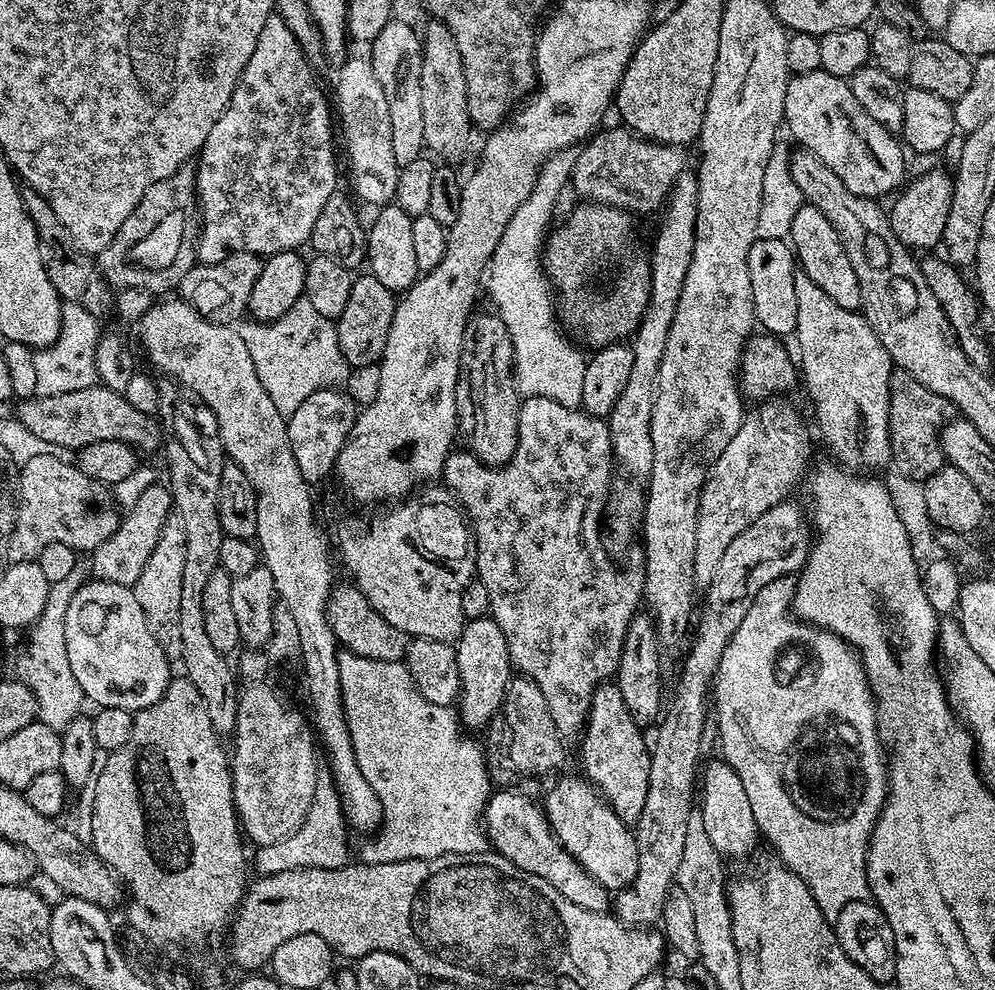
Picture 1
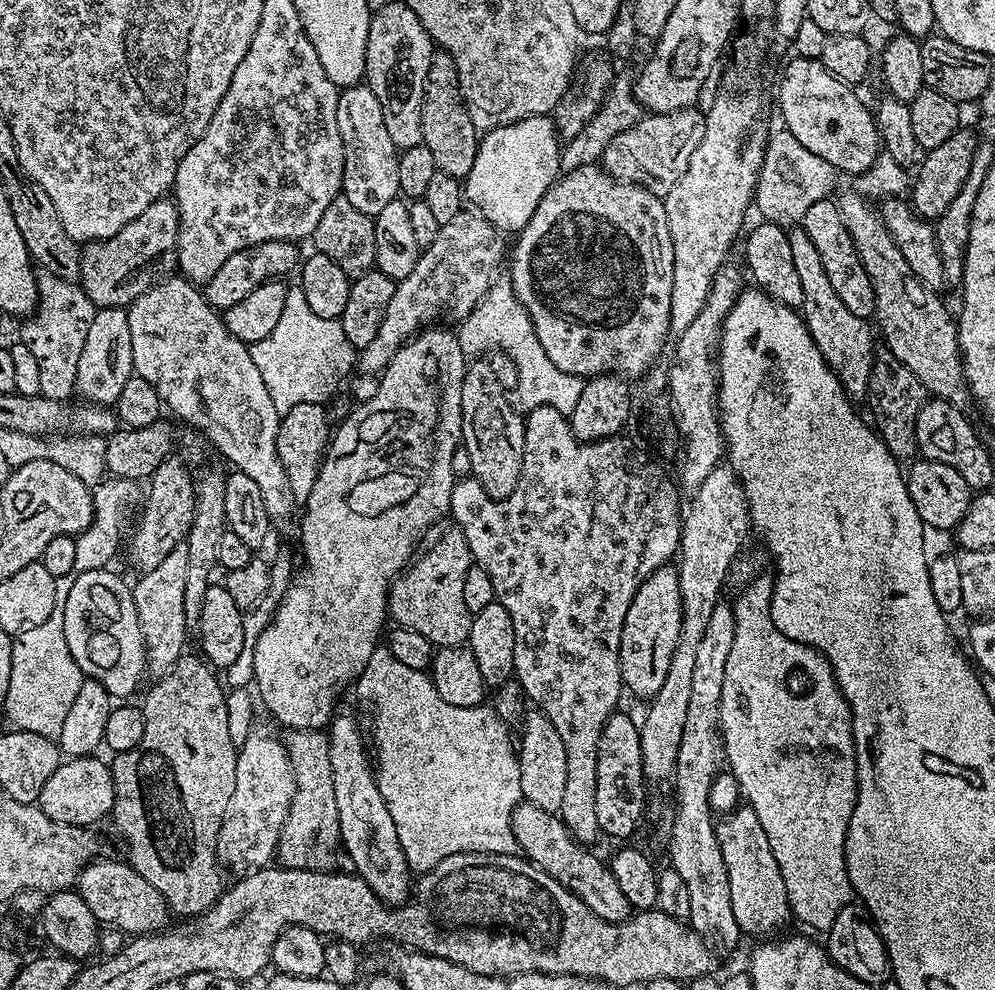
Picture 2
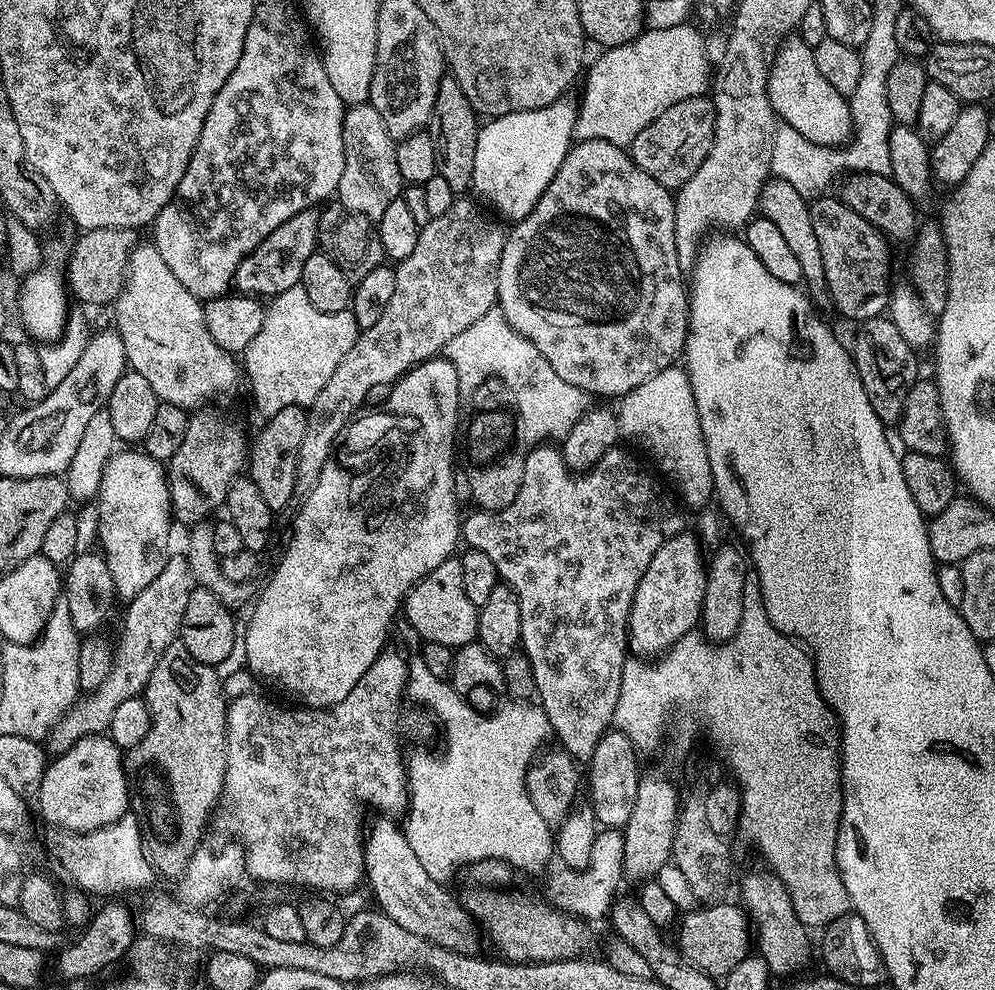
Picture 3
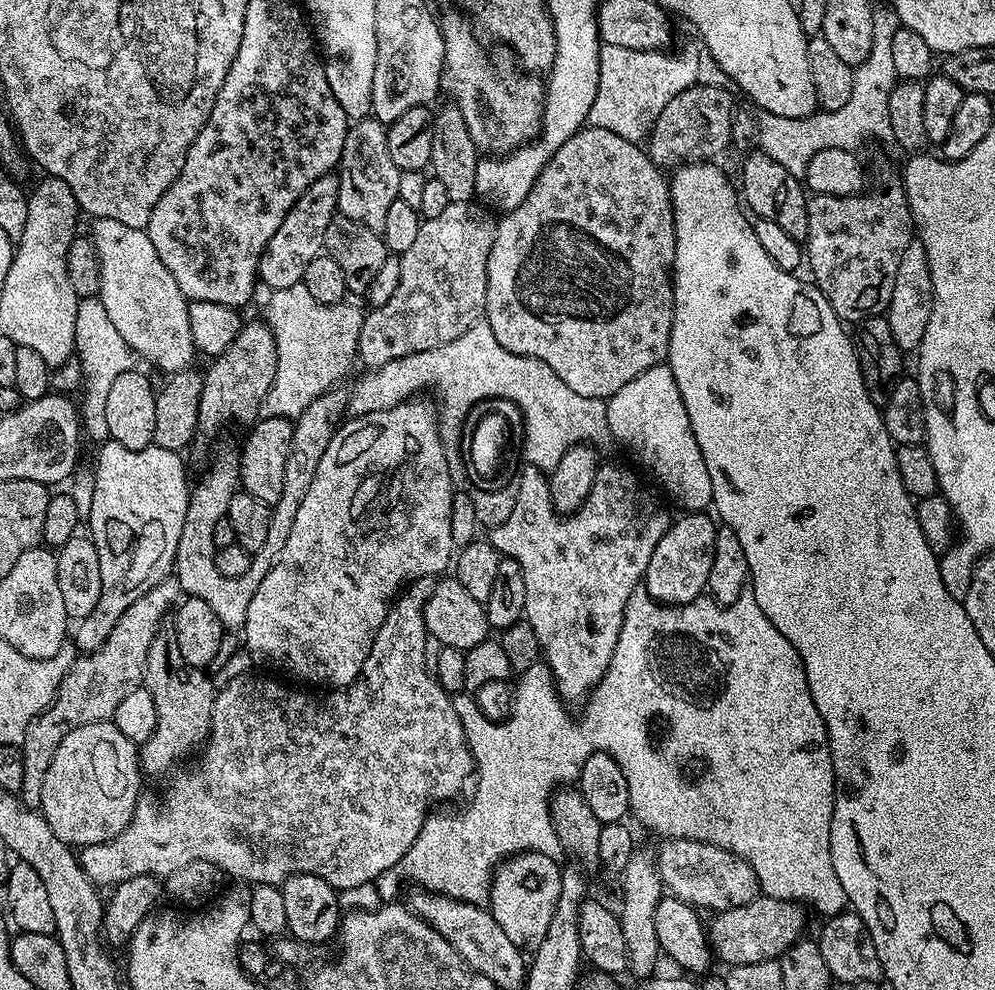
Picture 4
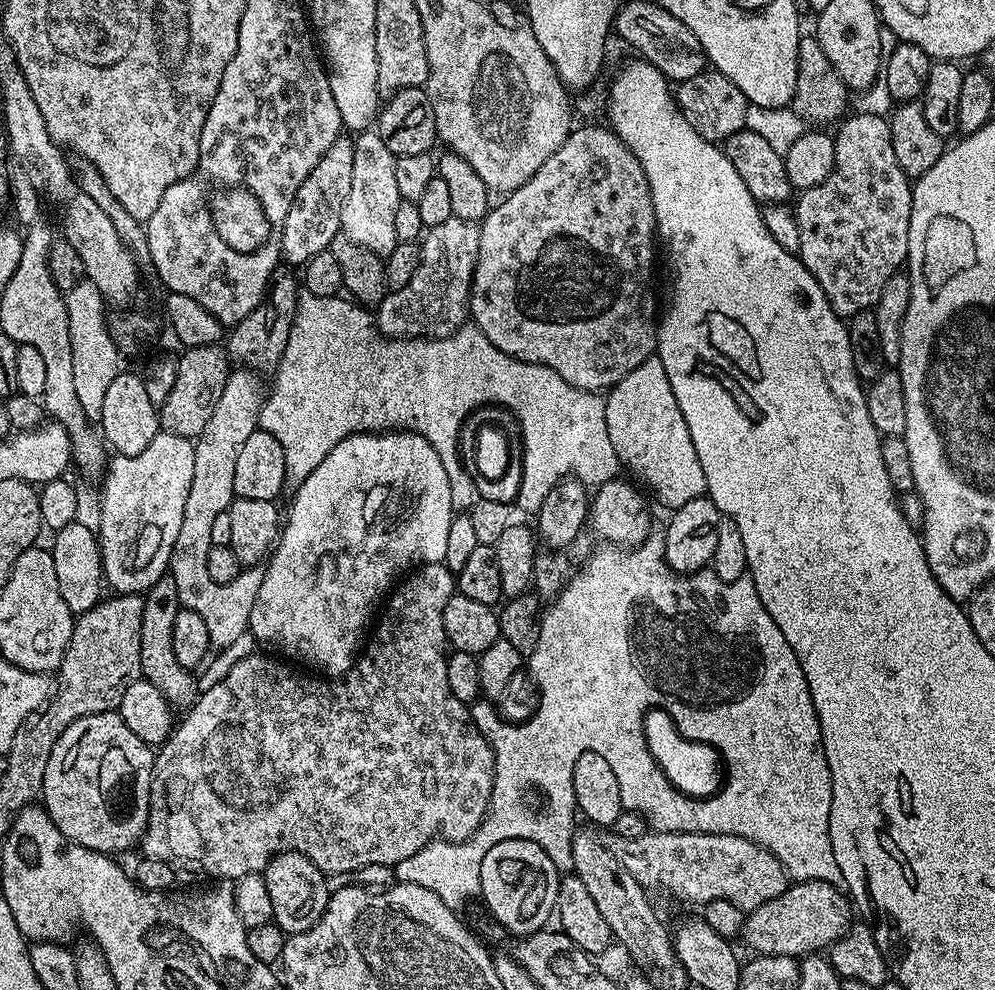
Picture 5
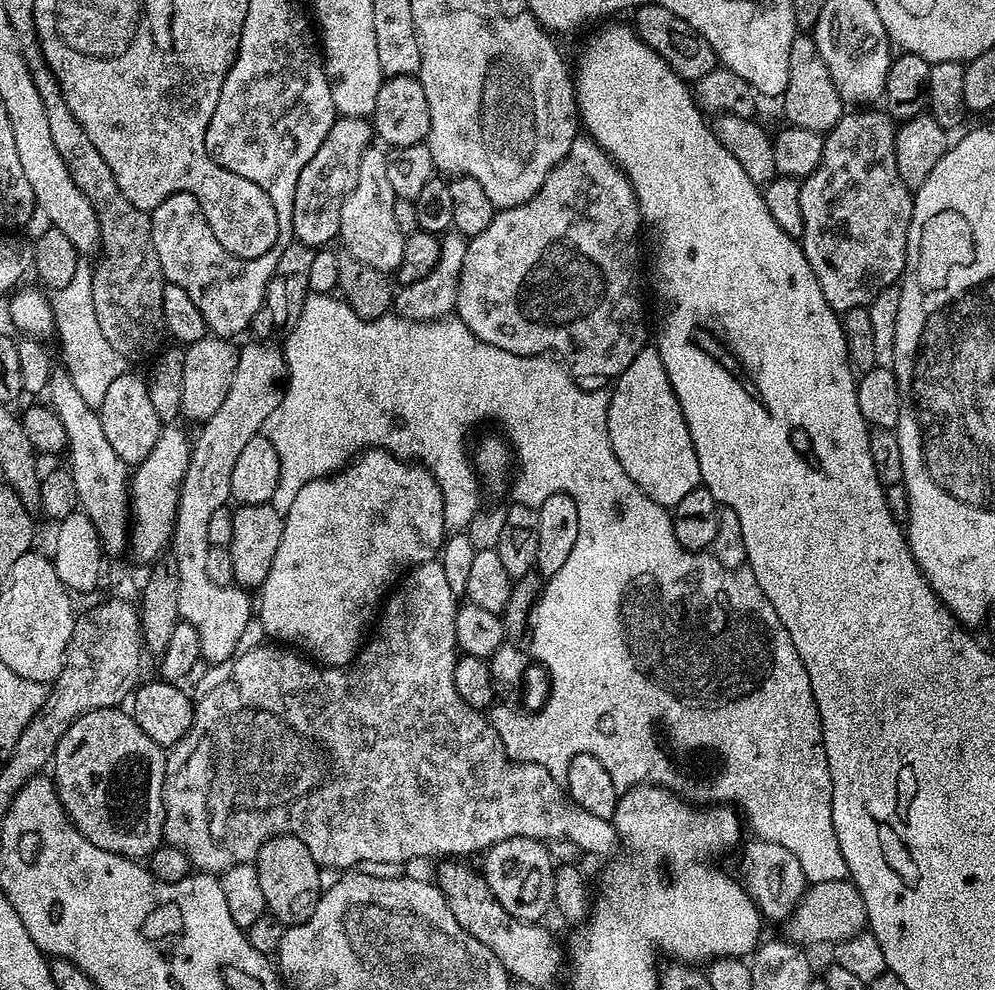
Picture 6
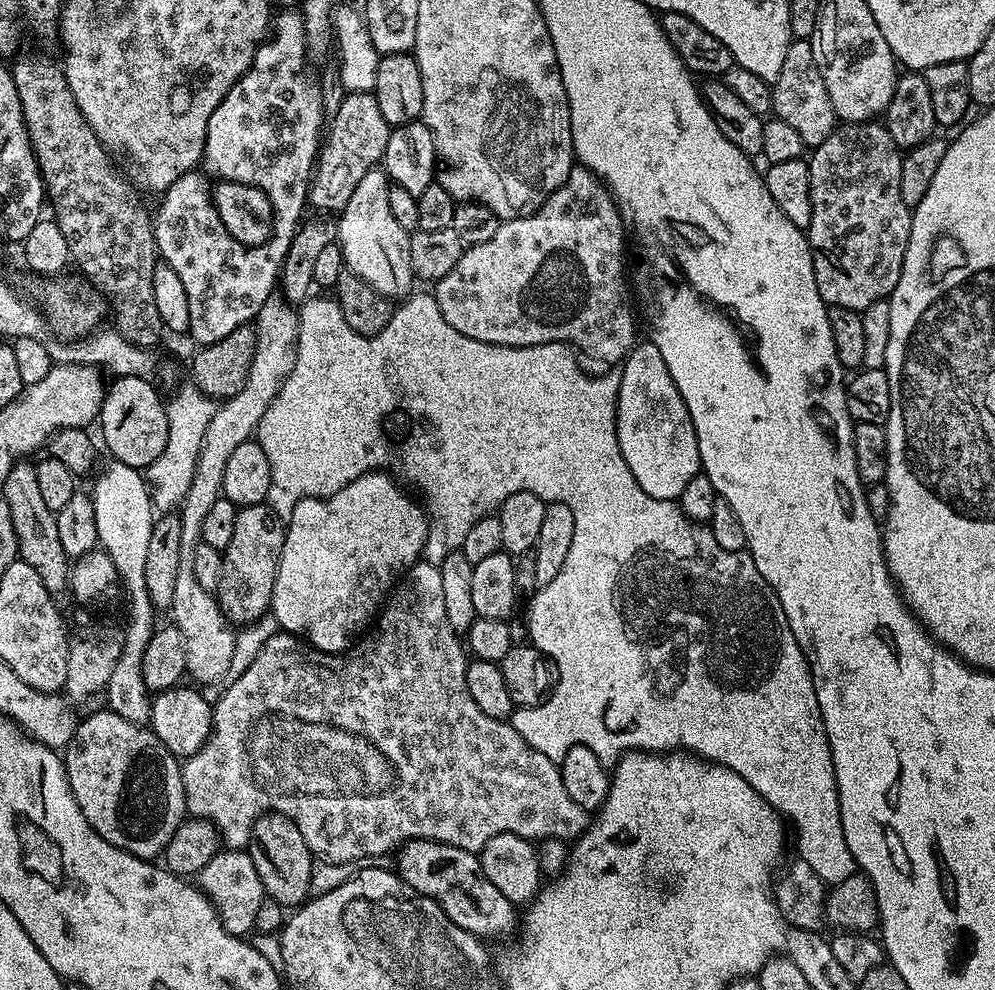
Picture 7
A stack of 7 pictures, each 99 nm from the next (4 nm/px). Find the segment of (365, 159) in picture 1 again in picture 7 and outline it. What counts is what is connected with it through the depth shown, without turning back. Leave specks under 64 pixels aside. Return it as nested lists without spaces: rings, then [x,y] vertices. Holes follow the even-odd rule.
[[[380,166],[372,168],[362,177],[362,182],[358,182],[354,194],[350,194],[350,202],[346,202],[346,206],[339,213],[338,243],[345,256],[344,266],[347,271],[358,274],[358,278],[362,278],[362,282],[369,284],[378,294],[389,298],[404,298],[414,288],[414,277],[410,270],[410,234],[402,230],[402,226],[398,226],[394,213],[390,211],[389,183],[388,176]]]

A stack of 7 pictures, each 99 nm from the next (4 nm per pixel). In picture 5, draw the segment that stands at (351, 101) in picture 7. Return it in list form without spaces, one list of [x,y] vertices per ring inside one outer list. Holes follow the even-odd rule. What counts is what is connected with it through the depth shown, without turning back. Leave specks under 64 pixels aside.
[[[342,134],[336,139],[334,146],[326,150],[318,166],[314,166],[314,170],[306,174],[302,186],[298,186],[298,194],[294,194],[290,214],[286,214],[284,226],[278,232],[280,251],[285,261],[303,266],[310,258],[314,258],[314,254],[331,249],[334,237],[341,235],[342,206],[346,206],[346,198],[350,194],[350,178],[354,178],[354,140],[351,135]]]

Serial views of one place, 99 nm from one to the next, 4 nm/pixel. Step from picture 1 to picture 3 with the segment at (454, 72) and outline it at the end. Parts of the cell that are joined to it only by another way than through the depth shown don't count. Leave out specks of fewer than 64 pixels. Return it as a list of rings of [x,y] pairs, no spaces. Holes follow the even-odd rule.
[[[451,74],[440,79],[438,98],[434,98],[434,110],[430,121],[430,135],[434,142],[436,174],[446,178],[450,190],[464,194],[472,187],[474,178],[474,146],[478,146],[480,124],[476,111],[470,106],[470,98],[462,91],[462,86]]]

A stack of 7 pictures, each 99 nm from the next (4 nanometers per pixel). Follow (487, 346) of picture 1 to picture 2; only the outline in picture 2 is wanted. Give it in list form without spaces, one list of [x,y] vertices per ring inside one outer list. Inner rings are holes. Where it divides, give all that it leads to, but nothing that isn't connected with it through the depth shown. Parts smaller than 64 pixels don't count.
[[[473,359],[464,373],[460,439],[470,454],[471,479],[477,480],[490,498],[501,500],[518,486],[522,474],[525,417],[513,401],[513,405],[508,401],[495,370],[484,360]]]

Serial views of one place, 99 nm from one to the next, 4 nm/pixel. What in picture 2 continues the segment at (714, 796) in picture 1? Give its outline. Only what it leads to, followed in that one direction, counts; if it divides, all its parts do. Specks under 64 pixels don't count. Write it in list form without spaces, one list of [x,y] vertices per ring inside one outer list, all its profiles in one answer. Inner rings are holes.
[[[741,806],[734,809],[729,816],[719,817],[716,820],[716,837],[718,846],[722,850],[722,862],[726,862],[726,878],[730,878],[730,906],[734,910],[734,922],[738,922],[741,933],[745,937],[771,937],[772,928],[780,928],[790,920],[792,908],[788,904],[786,882],[782,882],[782,870],[778,870],[774,850],[770,850],[770,838],[766,838],[766,830],[762,830],[762,822],[758,822],[758,814],[754,814],[754,810],[750,807]]]

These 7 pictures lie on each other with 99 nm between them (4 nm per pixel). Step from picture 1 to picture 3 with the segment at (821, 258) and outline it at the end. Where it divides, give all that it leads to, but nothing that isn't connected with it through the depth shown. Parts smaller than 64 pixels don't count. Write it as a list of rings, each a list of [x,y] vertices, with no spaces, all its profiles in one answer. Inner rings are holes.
[[[825,194],[813,201],[812,225],[822,249],[826,266],[826,286],[831,307],[836,307],[848,320],[863,322],[881,315],[887,309],[888,297],[894,287],[892,252],[888,237],[879,232],[866,218],[854,214],[844,201]]]

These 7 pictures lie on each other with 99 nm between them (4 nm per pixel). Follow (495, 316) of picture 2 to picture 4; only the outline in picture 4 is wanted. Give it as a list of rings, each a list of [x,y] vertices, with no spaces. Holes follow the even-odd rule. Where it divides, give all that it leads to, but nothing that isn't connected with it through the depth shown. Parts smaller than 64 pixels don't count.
[[[486,322],[476,323],[460,337],[436,349],[410,354],[390,361],[380,368],[364,372],[365,376],[350,388],[347,411],[352,416],[388,412],[394,406],[411,400],[423,388],[436,388],[440,395],[438,423],[440,437],[450,468],[453,485],[465,483],[466,477],[458,464],[464,419],[469,408],[481,400],[509,400],[524,415],[523,459],[533,468],[551,470],[570,446],[589,443],[600,446],[609,439],[608,406],[598,398],[582,398],[570,390],[546,362],[532,356],[519,356],[506,350],[494,338]]]

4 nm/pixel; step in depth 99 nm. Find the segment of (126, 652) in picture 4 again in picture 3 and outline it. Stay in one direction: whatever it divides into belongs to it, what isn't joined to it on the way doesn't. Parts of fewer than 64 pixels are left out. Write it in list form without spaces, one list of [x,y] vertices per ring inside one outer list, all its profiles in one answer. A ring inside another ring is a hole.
[[[169,555],[165,559],[162,574],[158,574],[158,578],[154,578],[154,582],[150,582],[150,586],[146,586],[142,594],[127,601],[124,625],[120,628],[120,645],[115,645],[108,677],[97,689],[77,699],[48,733],[46,744],[53,757],[61,756],[66,750],[70,750],[70,746],[74,746],[74,742],[84,736],[107,733],[117,706],[126,702],[126,698],[134,698],[143,693],[158,658],[167,650],[169,643],[177,639],[182,614],[186,612],[186,602],[193,587],[187,555]]]

